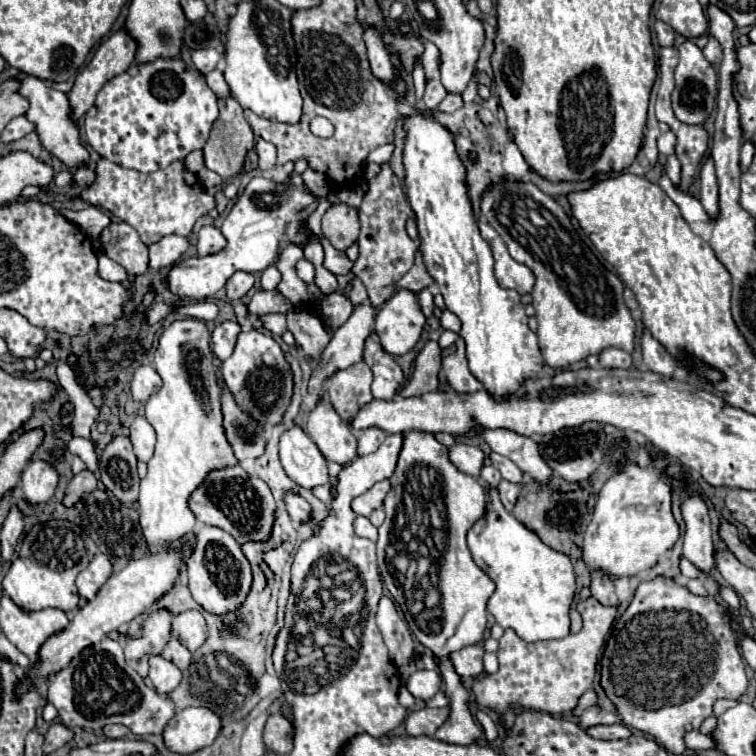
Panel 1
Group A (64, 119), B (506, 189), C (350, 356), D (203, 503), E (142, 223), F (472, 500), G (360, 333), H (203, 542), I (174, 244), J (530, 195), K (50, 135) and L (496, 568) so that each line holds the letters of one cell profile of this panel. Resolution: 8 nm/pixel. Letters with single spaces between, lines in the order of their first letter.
A K
B J
C G
D
E
F
H
I
L

